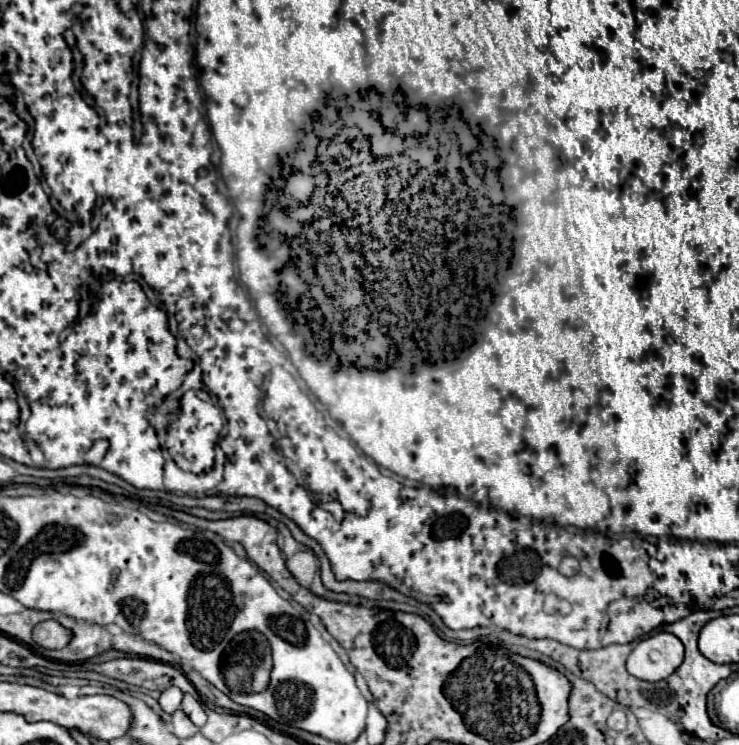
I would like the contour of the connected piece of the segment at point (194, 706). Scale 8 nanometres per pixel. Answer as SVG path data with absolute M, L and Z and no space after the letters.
M185 695L185 697L183 697L183 703L181 703L181 709L189 715L189 719L191 719L197 727L205 725L207 715L205 715L203 705L201 705L201 701L199 701L199 699L195 699L193 695Z

